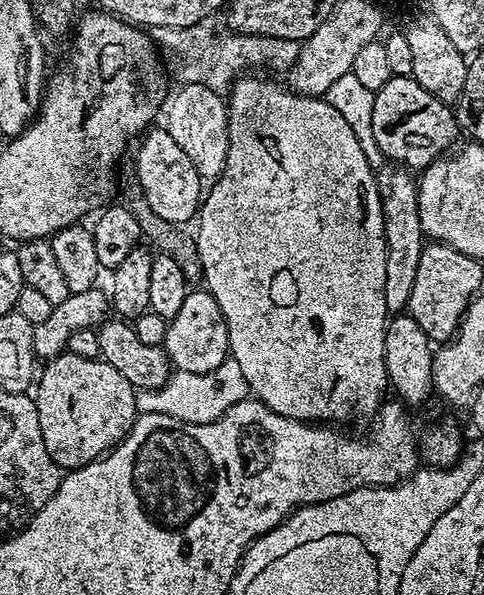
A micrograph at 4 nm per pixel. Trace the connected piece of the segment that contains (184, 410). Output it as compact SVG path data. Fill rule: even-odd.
M233 356L226 358L220 368L203 374L171 373L170 378L158 390L139 390L135 393L139 415L167 414L176 420L204 424L215 422L226 413L229 406L243 402L250 394L250 385L244 380L244 371Z

